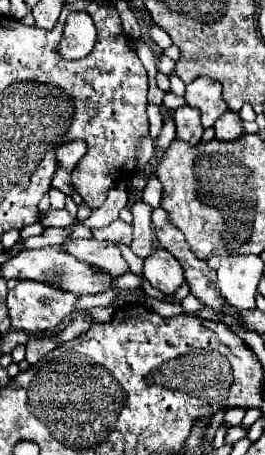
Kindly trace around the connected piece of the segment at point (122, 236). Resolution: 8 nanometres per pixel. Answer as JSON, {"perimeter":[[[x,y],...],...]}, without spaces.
{"perimeter":[[[116,219],[108,227],[92,229],[92,237],[94,239],[106,239],[106,241],[122,241],[128,245],[132,241],[132,225],[124,223],[122,219]]]}

